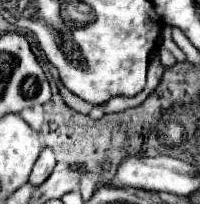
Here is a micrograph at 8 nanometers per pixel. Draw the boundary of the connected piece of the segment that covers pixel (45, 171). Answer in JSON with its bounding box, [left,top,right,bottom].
[29,149,55,185]

